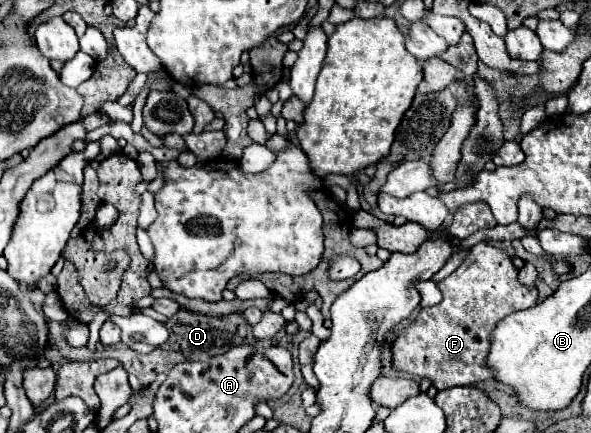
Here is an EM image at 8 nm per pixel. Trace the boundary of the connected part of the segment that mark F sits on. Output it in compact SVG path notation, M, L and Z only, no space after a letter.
M489 242L471 248L461 266L439 282L439 290L443 300L437 306L423 308L419 318L395 340L393 366L415 376L431 378L437 390L471 386L493 378L491 368L487 368L491 332L511 312L535 306L537 290L519 284L511 256Z

